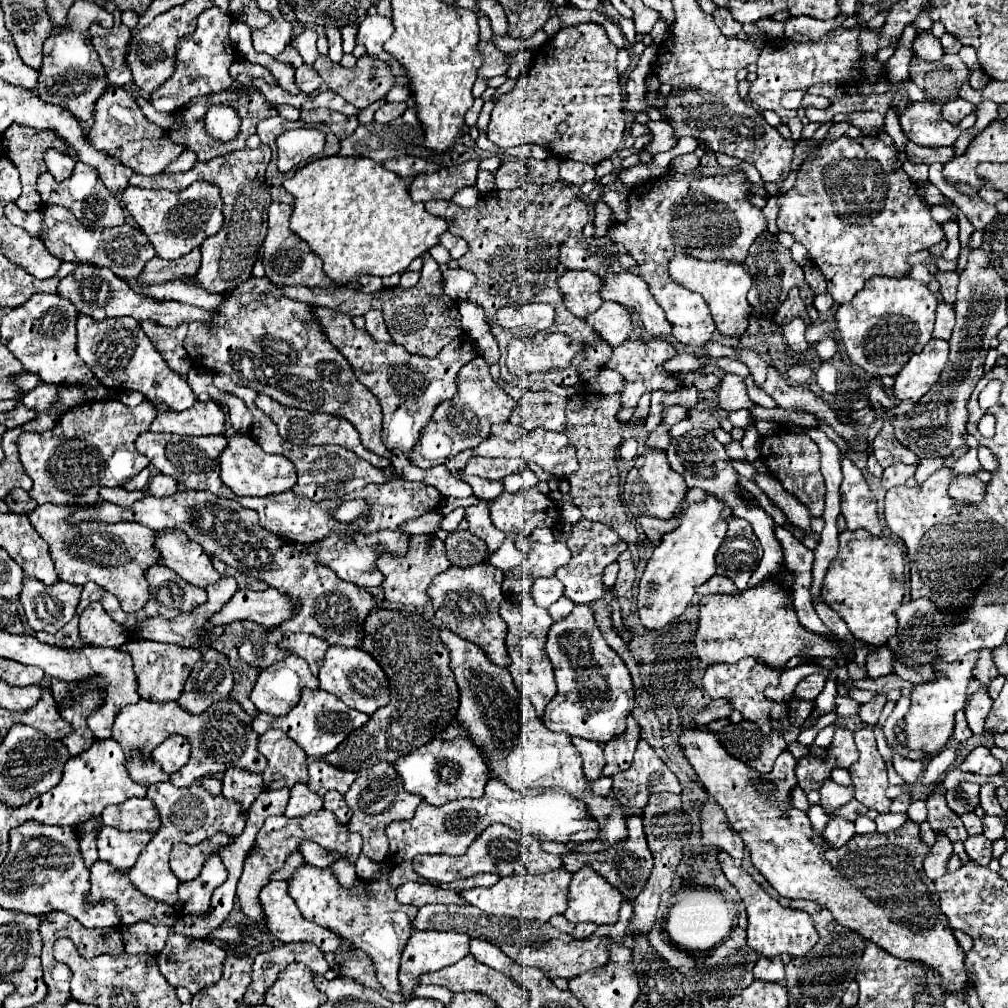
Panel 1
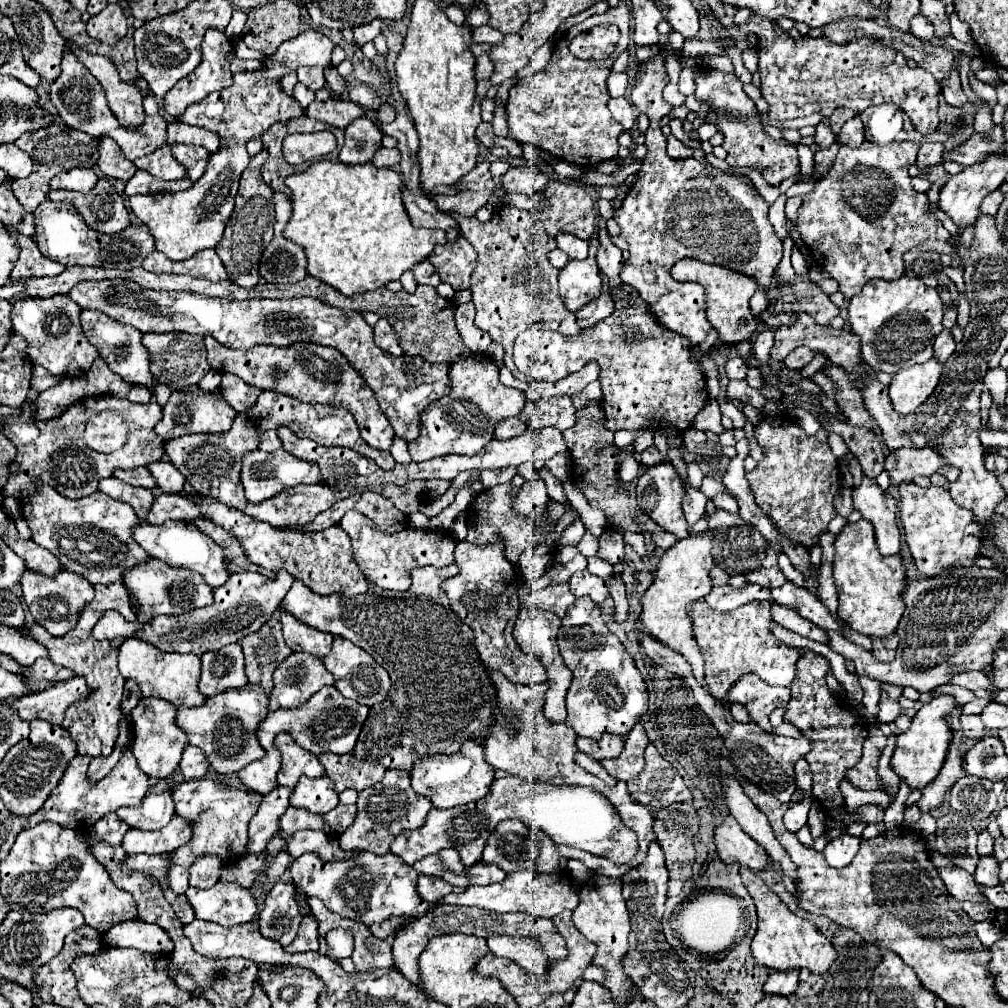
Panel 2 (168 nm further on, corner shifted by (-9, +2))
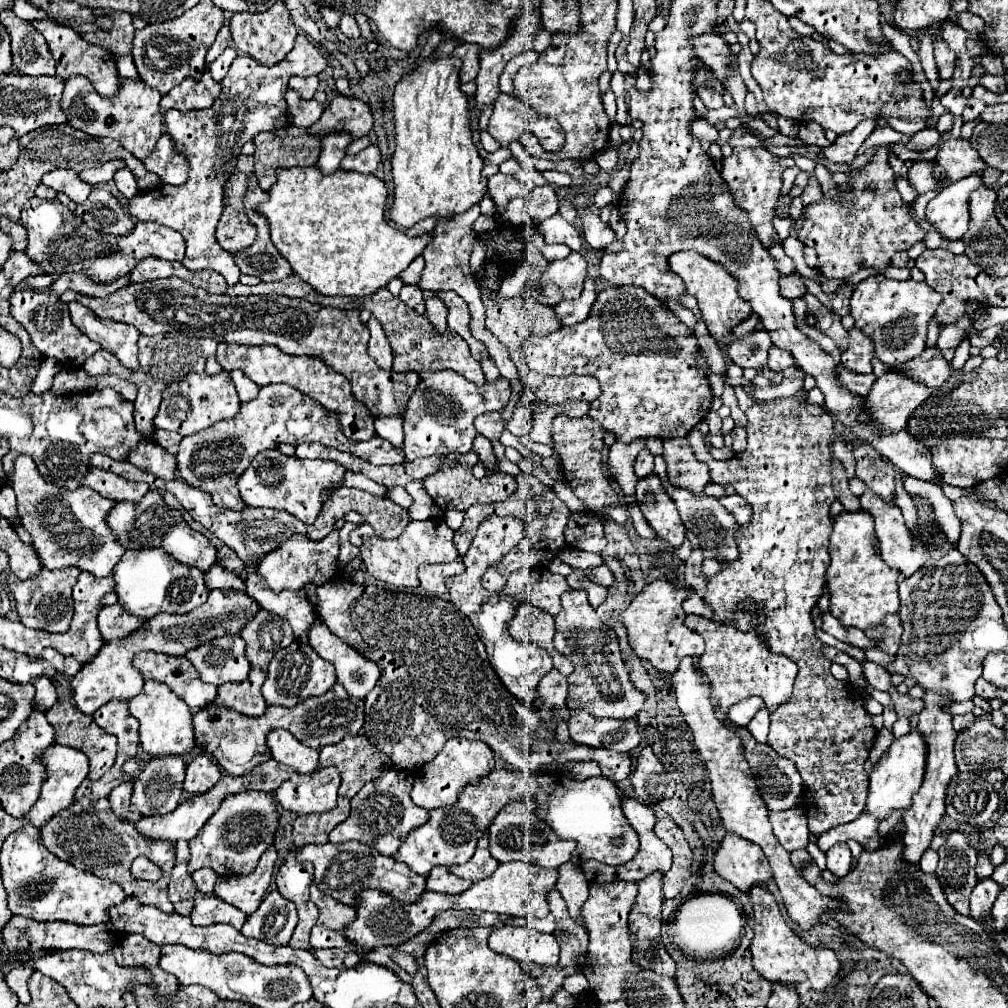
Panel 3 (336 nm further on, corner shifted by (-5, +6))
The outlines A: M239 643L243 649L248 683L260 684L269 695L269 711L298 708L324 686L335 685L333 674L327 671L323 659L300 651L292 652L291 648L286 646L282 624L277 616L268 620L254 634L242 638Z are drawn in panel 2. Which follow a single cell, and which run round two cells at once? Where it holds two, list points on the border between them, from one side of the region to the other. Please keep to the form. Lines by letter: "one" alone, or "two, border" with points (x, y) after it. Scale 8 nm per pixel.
A: two, border (292, 652), (272, 672), (273, 685), (269, 695)

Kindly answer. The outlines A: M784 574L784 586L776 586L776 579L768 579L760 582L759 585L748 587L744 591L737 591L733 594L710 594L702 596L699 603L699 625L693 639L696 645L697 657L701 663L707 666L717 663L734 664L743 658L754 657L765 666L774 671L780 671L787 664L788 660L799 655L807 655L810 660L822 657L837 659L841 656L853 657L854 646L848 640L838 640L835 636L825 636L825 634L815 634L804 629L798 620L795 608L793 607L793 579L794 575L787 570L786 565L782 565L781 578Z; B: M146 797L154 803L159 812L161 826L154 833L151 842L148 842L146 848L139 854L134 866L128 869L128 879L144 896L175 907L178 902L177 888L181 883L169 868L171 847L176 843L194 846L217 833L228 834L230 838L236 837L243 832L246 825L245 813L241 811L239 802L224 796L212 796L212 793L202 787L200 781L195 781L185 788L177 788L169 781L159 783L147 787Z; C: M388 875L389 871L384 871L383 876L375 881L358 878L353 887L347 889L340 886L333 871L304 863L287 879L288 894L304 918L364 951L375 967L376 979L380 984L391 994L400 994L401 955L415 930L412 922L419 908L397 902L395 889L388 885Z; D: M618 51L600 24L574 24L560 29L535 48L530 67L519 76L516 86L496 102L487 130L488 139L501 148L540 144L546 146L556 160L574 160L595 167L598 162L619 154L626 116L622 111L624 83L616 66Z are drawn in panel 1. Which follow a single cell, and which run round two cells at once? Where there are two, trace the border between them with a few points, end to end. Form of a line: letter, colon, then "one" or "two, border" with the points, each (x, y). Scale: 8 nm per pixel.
A: one
B: one
C: one
D: one

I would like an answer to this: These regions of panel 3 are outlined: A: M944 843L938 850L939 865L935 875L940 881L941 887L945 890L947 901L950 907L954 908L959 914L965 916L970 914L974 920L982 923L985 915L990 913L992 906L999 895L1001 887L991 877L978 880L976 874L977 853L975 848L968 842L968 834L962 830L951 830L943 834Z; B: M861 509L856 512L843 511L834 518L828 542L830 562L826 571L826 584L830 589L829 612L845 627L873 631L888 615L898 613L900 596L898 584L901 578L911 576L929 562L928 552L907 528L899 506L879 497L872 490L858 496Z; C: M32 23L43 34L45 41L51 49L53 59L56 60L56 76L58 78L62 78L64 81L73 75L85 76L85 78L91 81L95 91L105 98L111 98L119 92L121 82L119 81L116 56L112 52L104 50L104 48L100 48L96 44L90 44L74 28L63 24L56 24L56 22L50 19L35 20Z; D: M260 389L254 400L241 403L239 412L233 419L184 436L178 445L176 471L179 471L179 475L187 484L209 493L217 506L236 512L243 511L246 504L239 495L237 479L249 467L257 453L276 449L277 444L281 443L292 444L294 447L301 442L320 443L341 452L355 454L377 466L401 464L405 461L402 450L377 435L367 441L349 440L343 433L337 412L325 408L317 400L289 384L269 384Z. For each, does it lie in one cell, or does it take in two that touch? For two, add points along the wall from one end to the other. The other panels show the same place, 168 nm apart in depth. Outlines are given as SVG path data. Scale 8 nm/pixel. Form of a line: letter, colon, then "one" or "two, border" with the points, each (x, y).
A: two, border (978, 880), (973, 885), (969, 895), (970, 913)
B: two, border (861, 509), (873, 519), (873, 531), (881, 557), (894, 567), (901, 577)
C: one
D: one

